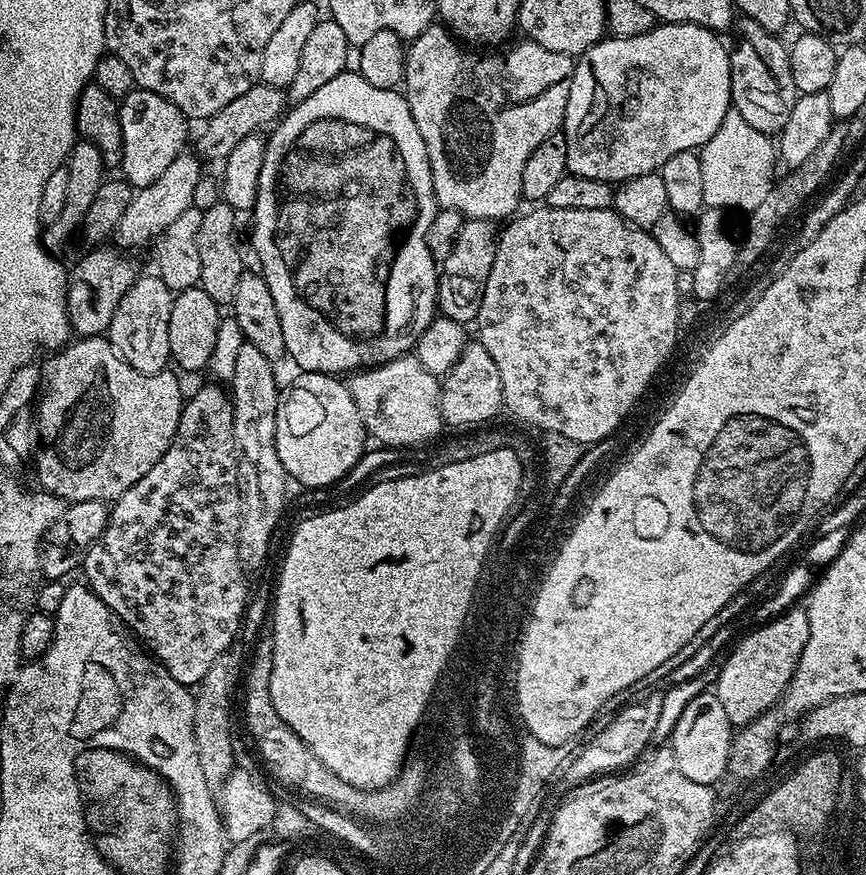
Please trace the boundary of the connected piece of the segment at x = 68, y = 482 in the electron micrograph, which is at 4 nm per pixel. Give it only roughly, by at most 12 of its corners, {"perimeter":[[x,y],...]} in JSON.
{"perimeter":[[103,335],[44,364],[42,489],[114,502],[186,399]]}

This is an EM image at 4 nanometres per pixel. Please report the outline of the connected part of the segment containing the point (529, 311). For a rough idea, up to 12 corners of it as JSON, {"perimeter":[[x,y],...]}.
{"perimeter":[[606,210],[499,229],[507,411],[593,446],[673,355],[678,269]]}

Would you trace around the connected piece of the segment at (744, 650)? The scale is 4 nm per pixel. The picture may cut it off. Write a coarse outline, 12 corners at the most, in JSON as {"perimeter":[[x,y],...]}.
{"perimeter":[[792,606],[719,665],[714,691],[734,726],[775,709],[806,638]]}

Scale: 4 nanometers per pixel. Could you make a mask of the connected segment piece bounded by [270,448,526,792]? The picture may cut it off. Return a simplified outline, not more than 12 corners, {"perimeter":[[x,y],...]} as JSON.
{"perimeter":[[500,448],[293,530],[270,702],[399,777],[526,467]]}

